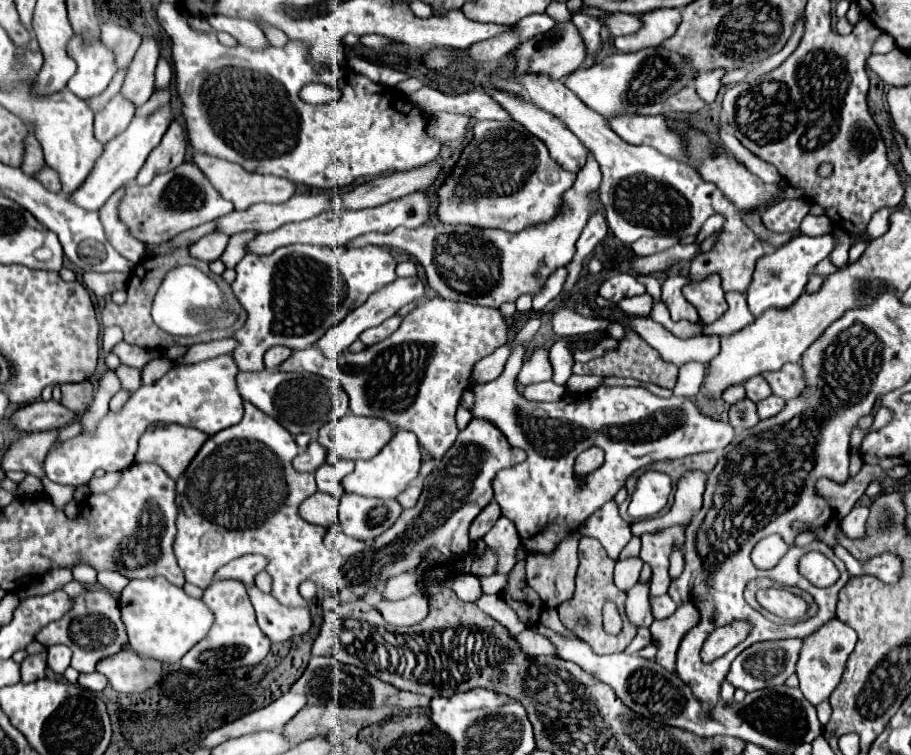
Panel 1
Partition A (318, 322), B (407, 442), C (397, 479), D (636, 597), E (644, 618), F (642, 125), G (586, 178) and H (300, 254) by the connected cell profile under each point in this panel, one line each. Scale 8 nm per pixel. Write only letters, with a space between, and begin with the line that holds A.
A H
B C
D E
F
G

